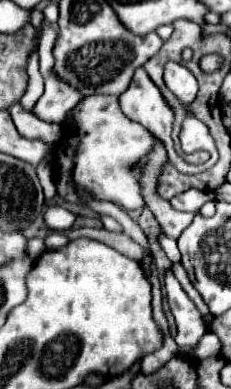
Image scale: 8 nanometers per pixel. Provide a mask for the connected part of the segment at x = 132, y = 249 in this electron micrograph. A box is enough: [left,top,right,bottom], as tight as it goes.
[68,228,145,260]

